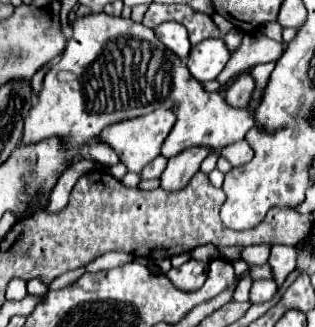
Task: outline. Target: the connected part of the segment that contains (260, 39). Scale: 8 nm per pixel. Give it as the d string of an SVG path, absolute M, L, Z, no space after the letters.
M250 32L244 36L242 46L232 54L232 58L228 60L224 70L218 74L216 82L224 84L232 76L236 76L256 64L262 64L262 62L276 62L282 56L284 48L286 48L284 42L270 40L262 32Z

